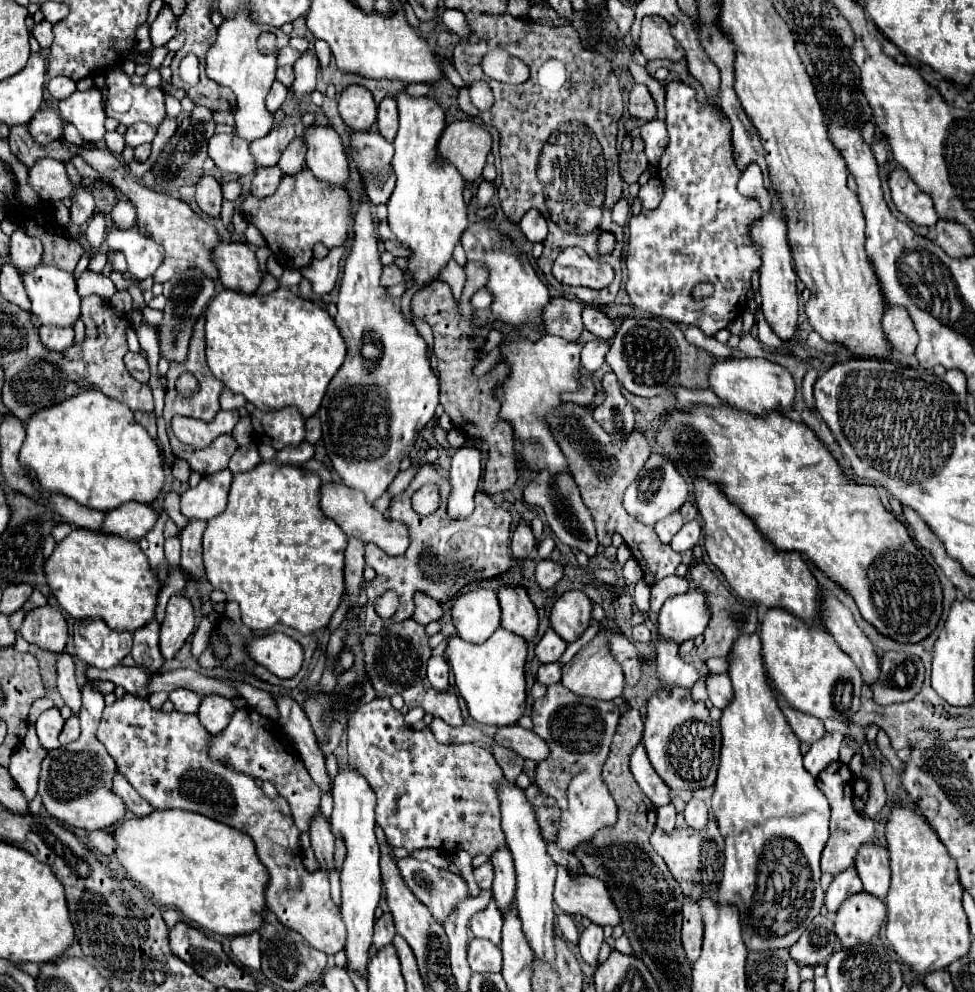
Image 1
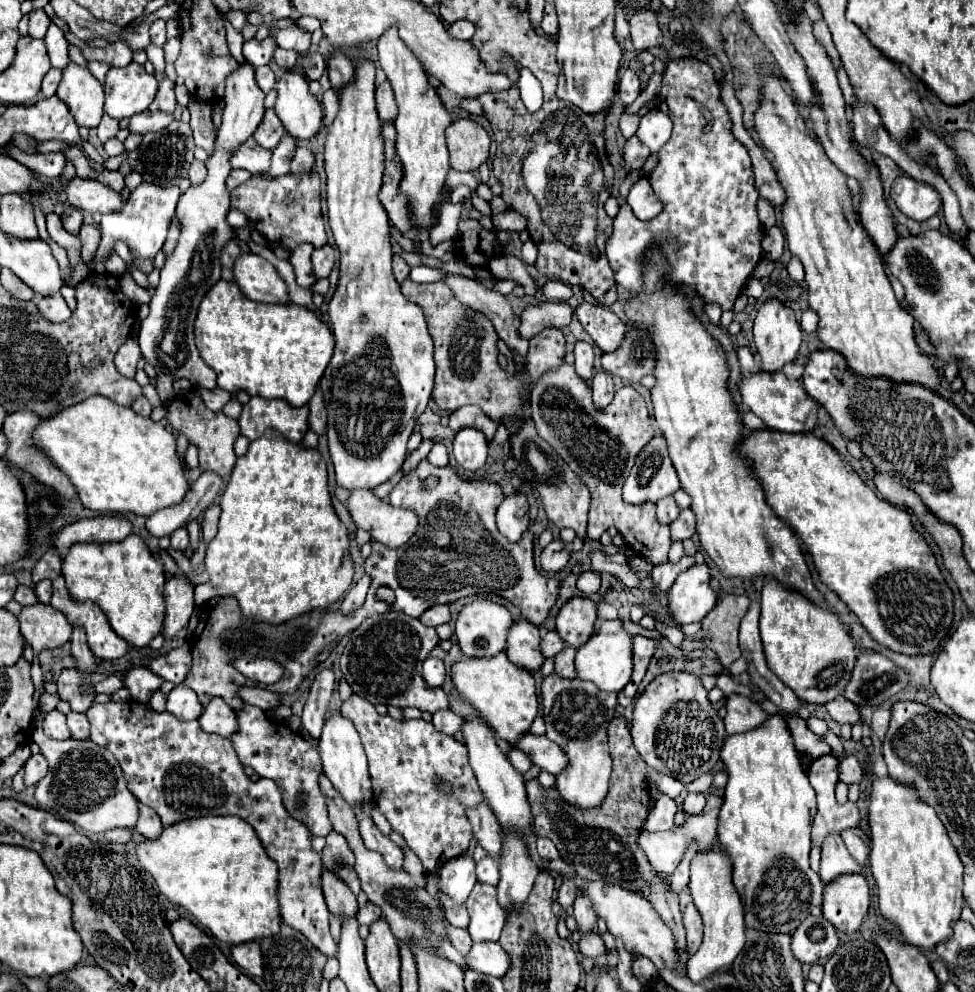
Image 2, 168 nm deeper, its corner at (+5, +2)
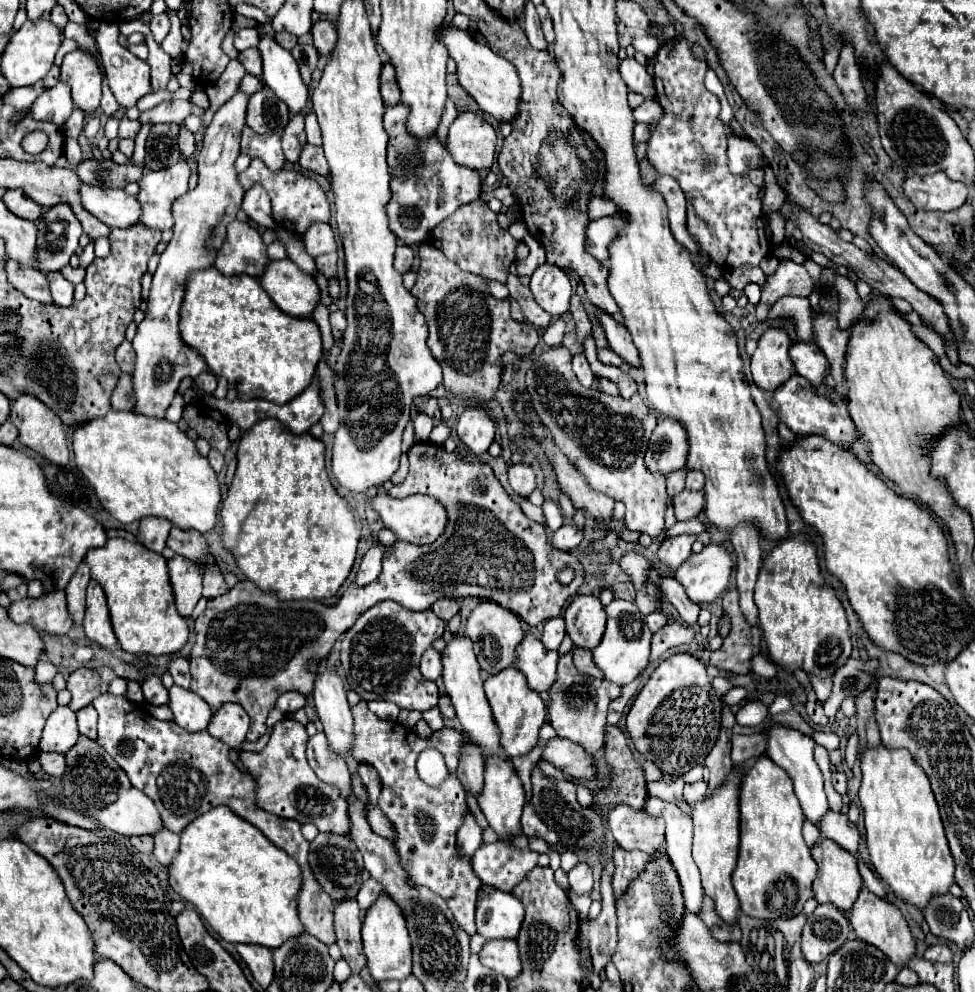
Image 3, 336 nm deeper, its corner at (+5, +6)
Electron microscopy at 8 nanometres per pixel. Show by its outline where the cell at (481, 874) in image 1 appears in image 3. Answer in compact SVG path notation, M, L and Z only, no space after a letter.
M500 841L482 845L474 859L472 869L480 877L484 885L492 885L500 891L512 891L528 871L532 871L538 865L540 853L532 849L520 849L516 855L508 851Z

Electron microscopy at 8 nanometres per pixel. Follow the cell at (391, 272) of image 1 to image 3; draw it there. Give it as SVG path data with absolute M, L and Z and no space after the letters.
M400 245L400 247L396 249L396 259L394 259L396 271L400 271L400 273L404 275L406 271L410 271L412 261L414 261L414 251L412 251L408 245Z

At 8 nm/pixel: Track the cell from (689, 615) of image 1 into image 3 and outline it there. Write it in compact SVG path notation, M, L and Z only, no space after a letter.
M706 545L700 553L692 553L674 577L684 585L692 603L710 605L724 593L732 565L732 555L722 545Z

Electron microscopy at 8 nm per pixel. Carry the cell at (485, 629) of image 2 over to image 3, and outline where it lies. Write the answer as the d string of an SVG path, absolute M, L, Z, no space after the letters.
M482 601L476 605L476 609L472 609L470 617L466 619L464 633L474 643L474 653L478 657L478 663L480 663L482 671L486 671L486 673L496 673L496 671L502 671L504 667L510 667L512 659L514 659L514 649L518 647L520 639L524 637L524 629L520 625L518 615L500 607L494 601Z

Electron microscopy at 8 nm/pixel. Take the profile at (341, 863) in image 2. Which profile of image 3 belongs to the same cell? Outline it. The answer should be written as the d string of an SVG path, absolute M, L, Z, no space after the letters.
M318 833L318 837L310 843L310 867L316 879L320 881L320 885L324 887L324 891L332 899L348 899L358 895L364 865L362 865L360 853L356 851L356 847L352 847L352 841L346 835Z

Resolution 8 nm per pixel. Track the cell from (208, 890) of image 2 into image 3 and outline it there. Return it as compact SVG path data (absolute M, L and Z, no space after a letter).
M222 805L222 807L216 807L216 809L208 811L208 813L204 813L204 815L200 815L200 817L196 817L196 819L194 819L192 823L188 823L186 829L180 833L180 849L176 851L172 863L168 865L168 883L170 883L170 887L172 887L184 901L192 903L194 909L196 909L196 913L198 913L224 941L228 941L228 943L254 943L254 945L264 945L264 947L272 947L272 949L274 949L274 947L280 947L280 943L284 943L284 939L290 939L292 935L304 933L302 923L300 923L300 919L298 919L298 911L296 911L296 895L298 895L298 889L300 889L300 867L298 867L298 863L296 863L292 857L288 857L282 849L276 849L276 845L270 843L256 827L252 827L248 821L240 819L232 809L228 809L228 807L224 807L224 805Z

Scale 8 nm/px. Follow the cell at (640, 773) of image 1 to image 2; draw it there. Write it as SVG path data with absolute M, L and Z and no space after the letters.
M650 789L650 795L654 797L654 809L646 817L644 829L646 831L666 831L674 827L674 815L676 815L674 799L670 799L658 789Z

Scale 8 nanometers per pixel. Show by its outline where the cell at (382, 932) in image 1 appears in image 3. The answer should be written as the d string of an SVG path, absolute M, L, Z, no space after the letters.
M368 879L362 887L360 887L360 891L358 891L358 895L356 895L356 901L358 901L358 905L360 905L360 909L368 909L378 897L380 897L380 883L376 883L376 881L372 881L372 879Z

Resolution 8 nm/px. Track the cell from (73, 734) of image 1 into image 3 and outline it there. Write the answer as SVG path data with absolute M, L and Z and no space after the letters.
M88 705L88 707L80 709L80 711L76 713L76 717L78 717L80 735L90 737L90 739L96 739L96 719L98 719L96 709L94 709L92 705Z

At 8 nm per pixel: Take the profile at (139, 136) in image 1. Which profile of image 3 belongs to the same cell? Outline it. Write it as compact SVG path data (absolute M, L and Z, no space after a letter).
M164 101L150 111L140 115L140 123L156 125L156 123L182 123L190 115L188 101Z

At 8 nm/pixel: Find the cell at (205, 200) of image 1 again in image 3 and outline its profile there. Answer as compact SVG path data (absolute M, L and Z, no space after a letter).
M184 125L180 127L180 149L182 153L192 159L194 153L196 153L196 139L194 139L194 133L190 133Z

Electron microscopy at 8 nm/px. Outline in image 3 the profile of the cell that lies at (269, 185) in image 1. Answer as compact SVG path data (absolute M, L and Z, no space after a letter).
M296 115L290 119L290 123L284 129L282 135L282 151L288 163L296 163L300 155L300 147L306 143L306 133L304 133L304 115Z

